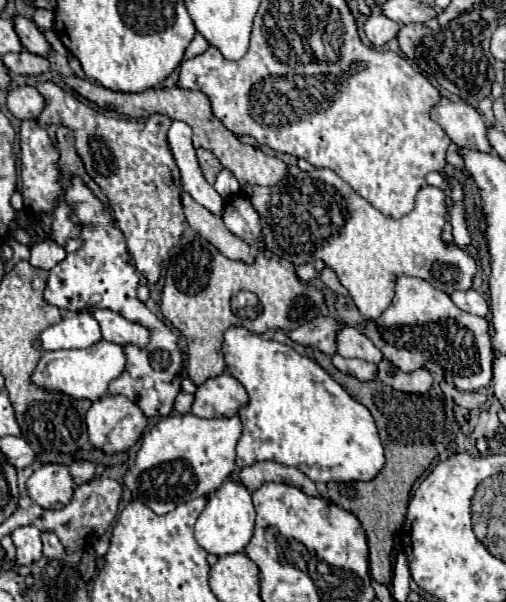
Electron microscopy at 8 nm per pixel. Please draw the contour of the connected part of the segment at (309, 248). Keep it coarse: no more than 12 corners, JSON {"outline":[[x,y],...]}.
{"outline":[[331,169],[243,185],[267,251],[325,261],[365,319],[399,275],[451,295],[477,263],[443,241],[443,189],[385,217]]}

